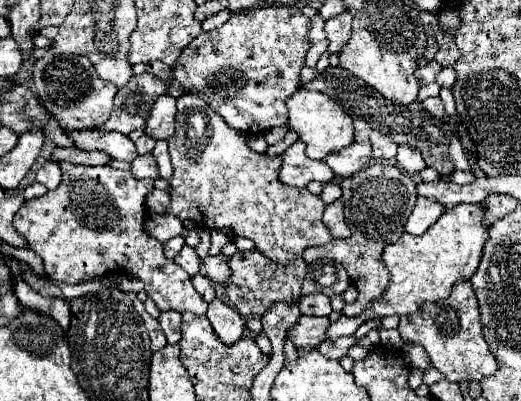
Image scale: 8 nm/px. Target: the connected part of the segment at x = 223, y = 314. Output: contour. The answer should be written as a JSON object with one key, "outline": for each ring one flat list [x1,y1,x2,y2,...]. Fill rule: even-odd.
{"outline":[[214,300,208,306,208,314,206,316,208,316,214,332,218,334,218,338,224,344,236,344,242,338,244,320,242,320,242,316,234,308,226,306,220,300]]}

